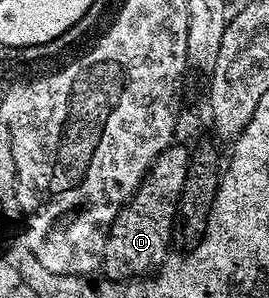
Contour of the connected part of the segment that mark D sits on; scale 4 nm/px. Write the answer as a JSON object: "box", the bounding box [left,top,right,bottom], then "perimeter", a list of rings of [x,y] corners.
{"box":[102,145,192,281],"perimeter":[[[172,145],[160,153],[159,159],[151,166],[143,184],[135,196],[123,206],[119,216],[107,235],[107,248],[103,254],[102,270],[107,271],[111,281],[138,281],[167,262],[173,247],[175,214],[181,201],[181,189],[185,189],[185,177],[189,173],[192,152],[180,145]]]}

